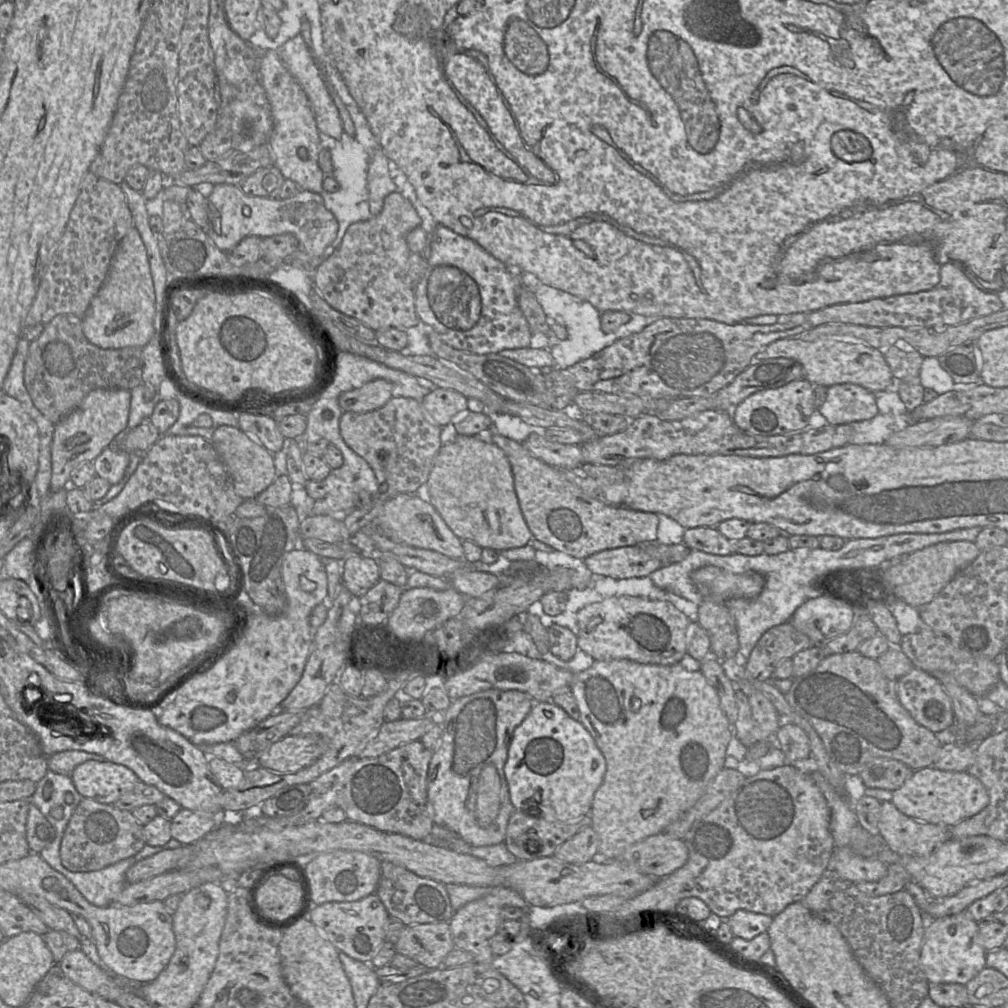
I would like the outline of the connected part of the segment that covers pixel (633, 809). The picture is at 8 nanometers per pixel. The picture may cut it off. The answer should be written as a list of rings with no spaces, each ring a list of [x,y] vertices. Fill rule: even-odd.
[[[628,659],[595,661],[587,670],[573,674],[571,692],[581,712],[580,722],[594,738],[607,763],[604,781],[595,794],[590,813],[592,828],[599,836],[598,858],[616,860],[621,858],[622,854],[634,844],[650,836],[663,833],[668,825],[695,805],[709,783],[724,768],[724,762],[728,756],[727,747],[733,737],[733,728],[721,708],[716,690],[709,684],[701,671],[689,671],[686,669],[685,663],[663,666],[640,664]]]

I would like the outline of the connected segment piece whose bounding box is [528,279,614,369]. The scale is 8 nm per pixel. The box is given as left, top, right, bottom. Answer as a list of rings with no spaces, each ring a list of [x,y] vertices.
[[[537,279],[531,290],[541,305],[549,326],[559,324],[566,328],[568,337],[559,340],[549,332],[549,350],[555,359],[555,369],[566,369],[576,363],[589,359],[614,342],[614,335],[608,335],[601,329],[601,312],[591,303],[557,288],[545,285]]]

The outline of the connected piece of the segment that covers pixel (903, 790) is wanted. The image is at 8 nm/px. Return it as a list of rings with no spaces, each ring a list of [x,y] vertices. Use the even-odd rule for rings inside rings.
[[[929,766],[913,771],[905,783],[893,791],[892,803],[913,819],[951,828],[985,809],[989,794],[983,783],[967,771],[946,771]]]

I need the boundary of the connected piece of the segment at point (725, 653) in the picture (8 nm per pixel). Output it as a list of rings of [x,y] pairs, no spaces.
[[[715,566],[698,568],[690,574],[690,578],[702,596],[697,623],[709,636],[710,656],[719,661],[734,658],[739,651],[739,641],[735,621],[726,607],[726,601],[733,598],[756,598],[763,590],[765,578],[754,571],[734,574]]]

